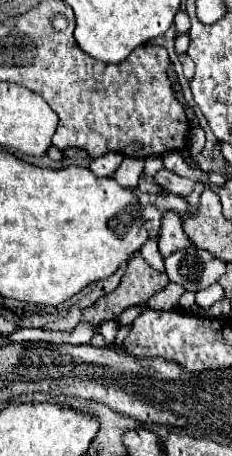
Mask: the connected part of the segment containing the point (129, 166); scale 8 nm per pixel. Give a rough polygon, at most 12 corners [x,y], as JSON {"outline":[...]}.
{"outline":[[124,158],[114,172],[122,186],[138,186],[142,158]]}

